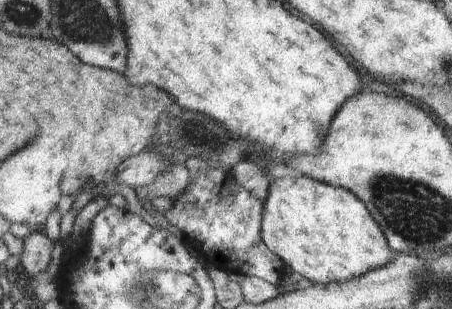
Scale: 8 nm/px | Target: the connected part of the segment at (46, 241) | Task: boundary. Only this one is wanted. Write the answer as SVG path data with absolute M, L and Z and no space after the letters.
M31 231L29 235L23 238L24 252L20 257L20 263L25 271L32 278L37 273L47 271L53 255L54 241L47 235L40 232Z

